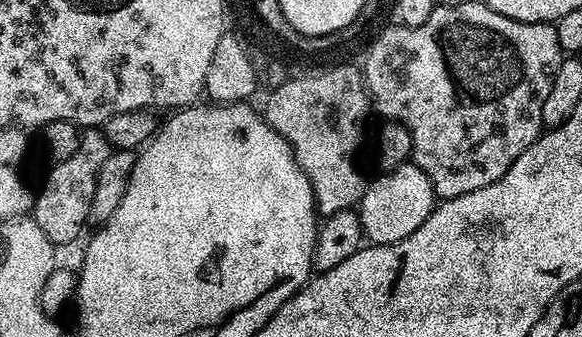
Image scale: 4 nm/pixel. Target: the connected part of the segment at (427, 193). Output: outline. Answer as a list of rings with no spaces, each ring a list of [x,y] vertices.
[[[415,162],[400,164],[388,172],[380,172],[377,180],[367,185],[358,205],[360,224],[365,237],[374,244],[393,244],[418,230],[438,203],[430,178]]]

